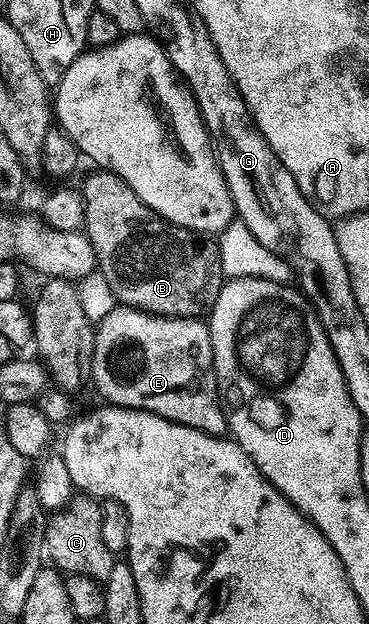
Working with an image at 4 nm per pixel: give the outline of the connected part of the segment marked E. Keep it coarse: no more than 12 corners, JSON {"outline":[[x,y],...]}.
{"outline":[[116,305],[95,327],[105,403],[229,433],[199,318]]}

